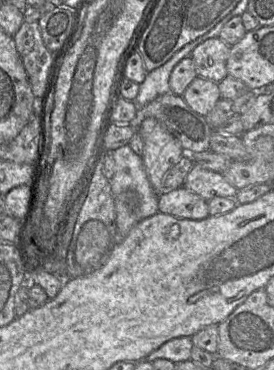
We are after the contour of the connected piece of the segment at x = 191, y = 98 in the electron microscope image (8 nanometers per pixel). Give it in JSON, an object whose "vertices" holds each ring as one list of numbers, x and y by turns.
{"vertices":[[197,76,186,88,183,100,195,112,206,116,221,99,218,83]]}

